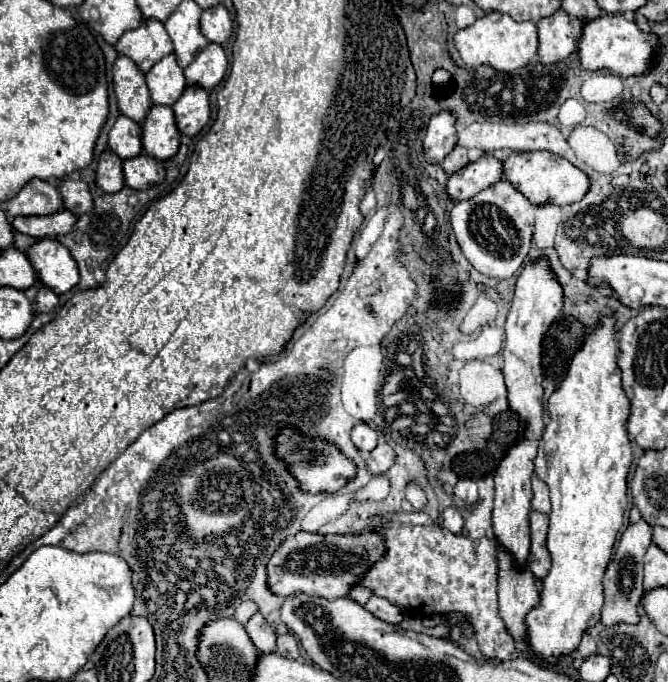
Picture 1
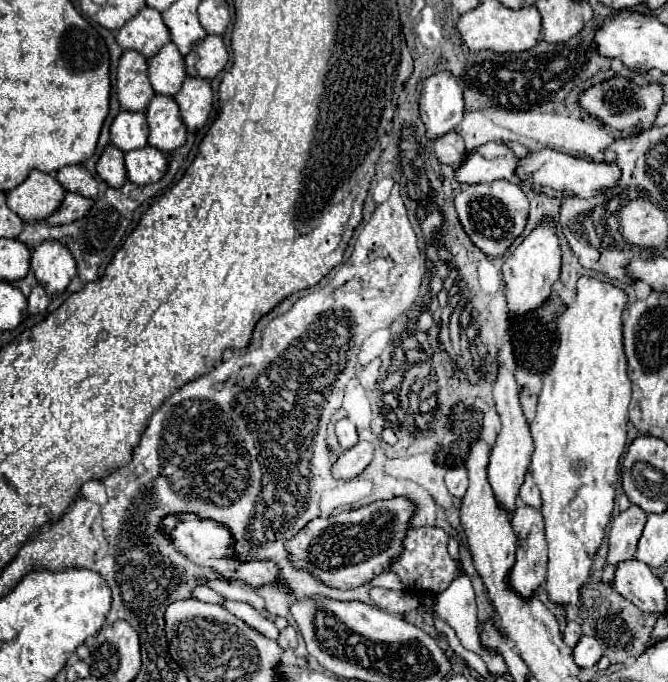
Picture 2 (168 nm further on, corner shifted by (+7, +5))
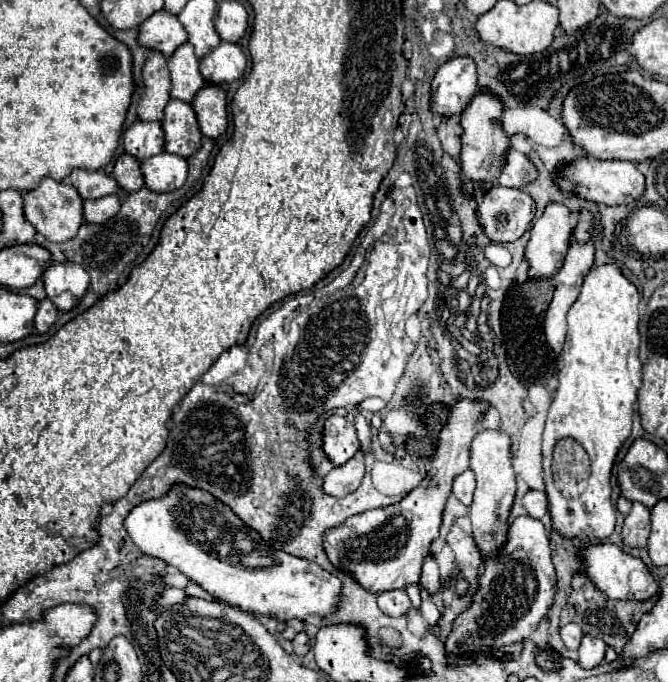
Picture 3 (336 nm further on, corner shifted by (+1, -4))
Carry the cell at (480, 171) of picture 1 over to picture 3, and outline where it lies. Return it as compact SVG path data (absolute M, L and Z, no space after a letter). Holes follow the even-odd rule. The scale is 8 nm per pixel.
M511 148L507 154L507 164L503 166L499 184L507 188L525 188L535 178L537 178L537 168L529 160L529 156Z

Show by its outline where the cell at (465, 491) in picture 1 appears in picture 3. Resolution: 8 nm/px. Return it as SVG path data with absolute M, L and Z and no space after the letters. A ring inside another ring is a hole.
M465 470L453 482L453 496L459 498L465 506L469 506L473 500L473 492L475 492L475 474L473 470Z

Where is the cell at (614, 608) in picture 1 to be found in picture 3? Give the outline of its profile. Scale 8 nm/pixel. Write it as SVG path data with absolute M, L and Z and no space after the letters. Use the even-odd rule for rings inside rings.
M633 502L633 508L623 524L623 542L627 546L645 546L649 532L649 508L641 502Z

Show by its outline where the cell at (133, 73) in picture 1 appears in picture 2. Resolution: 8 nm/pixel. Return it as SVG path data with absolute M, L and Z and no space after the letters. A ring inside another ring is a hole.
M125 51L117 67L117 99L125 111L145 111L151 101L153 87L147 79L147 59L137 51Z

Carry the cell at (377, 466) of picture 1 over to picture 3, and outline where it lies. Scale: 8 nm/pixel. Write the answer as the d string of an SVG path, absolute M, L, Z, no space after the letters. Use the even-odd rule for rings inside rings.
M357 452L351 460L347 460L343 466L333 468L325 478L323 478L323 492L327 496L347 496L355 492L365 476L365 464L363 464L363 454Z

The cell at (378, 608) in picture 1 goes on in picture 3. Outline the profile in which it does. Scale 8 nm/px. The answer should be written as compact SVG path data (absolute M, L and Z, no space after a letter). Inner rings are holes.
M403 588L401 590L379 592L377 602L379 602L379 608L389 616L403 616L411 608L411 600L409 600L409 596Z

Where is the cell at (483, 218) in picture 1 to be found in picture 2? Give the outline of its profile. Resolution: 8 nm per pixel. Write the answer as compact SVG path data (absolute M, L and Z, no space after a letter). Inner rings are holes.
M503 179L463 187L461 193L455 197L455 209L459 215L459 223L471 243L485 255L497 259L503 257L513 241L523 233L529 215L529 201L517 183Z

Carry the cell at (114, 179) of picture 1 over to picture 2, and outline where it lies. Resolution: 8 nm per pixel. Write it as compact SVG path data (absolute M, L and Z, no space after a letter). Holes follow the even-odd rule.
M107 145L95 165L99 177L109 185L117 187L125 183L125 165L123 165L123 151L119 151L115 145Z

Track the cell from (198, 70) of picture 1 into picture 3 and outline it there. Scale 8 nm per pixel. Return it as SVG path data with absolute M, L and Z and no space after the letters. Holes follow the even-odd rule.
M221 42L201 60L201 74L209 84L231 84L243 76L245 68L245 54L235 42Z

